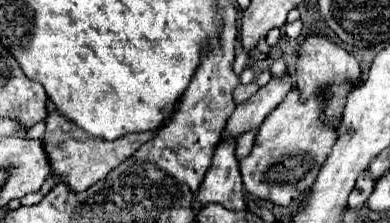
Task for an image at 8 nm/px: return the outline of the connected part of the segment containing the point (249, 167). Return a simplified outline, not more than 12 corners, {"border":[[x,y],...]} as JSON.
{"border":[[298,88],[262,122],[244,188],[290,206],[336,140]]}

